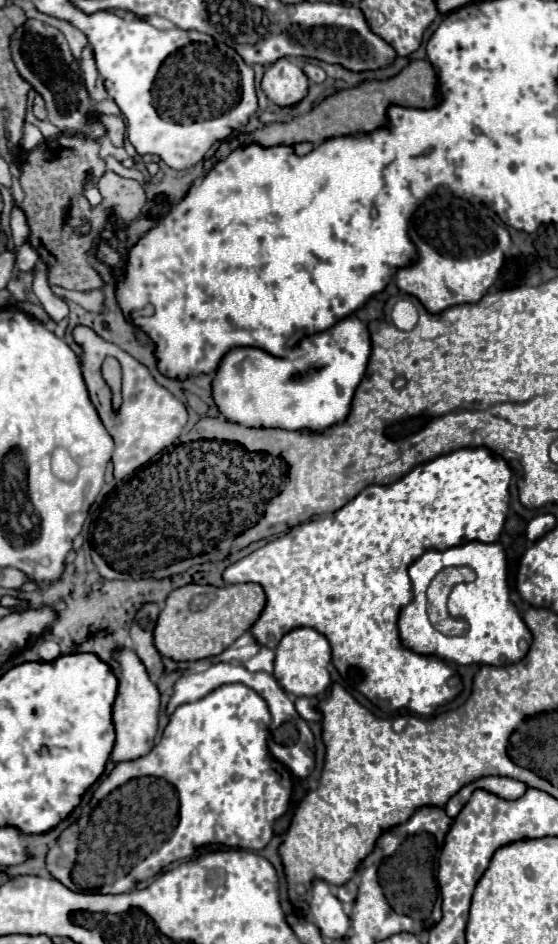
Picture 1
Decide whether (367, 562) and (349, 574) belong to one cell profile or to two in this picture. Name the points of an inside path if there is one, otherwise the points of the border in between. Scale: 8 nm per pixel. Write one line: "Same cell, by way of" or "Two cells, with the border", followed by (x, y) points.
Same cell, by way of (358, 569)

